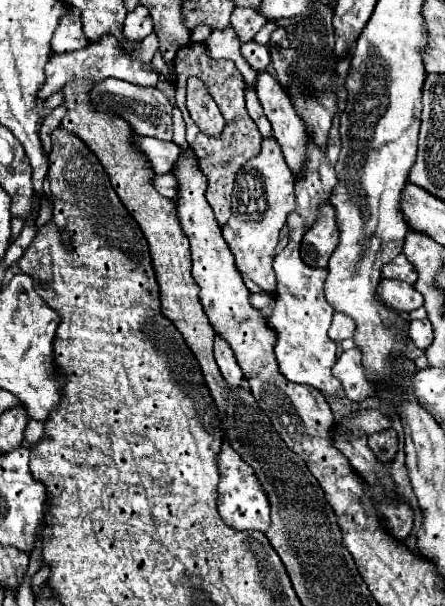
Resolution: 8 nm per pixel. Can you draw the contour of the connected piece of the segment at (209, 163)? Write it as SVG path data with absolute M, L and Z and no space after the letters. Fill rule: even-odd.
M191 43L191 45L179 47L177 57L175 57L175 71L179 75L175 103L183 111L183 119L185 119L185 125L187 125L187 143L189 143L189 147L193 147L193 151L199 157L199 167L207 177L207 201L213 207L217 223L223 225L231 215L229 209L231 209L231 189L233 189L235 175L243 167L243 163L247 163L249 159L259 155L261 141L263 141L261 133L257 131L257 125L253 123L253 119L249 117L249 113L245 109L245 89L247 89L247 85L245 85L243 75L237 71L235 63L227 61L227 59L211 59L205 43ZM191 75L197 75L205 83L207 91L217 101L217 105L219 105L219 109L225 117L227 125L225 125L225 129L219 137L203 135L199 131L199 127L189 117L189 111L185 107L185 81Z

